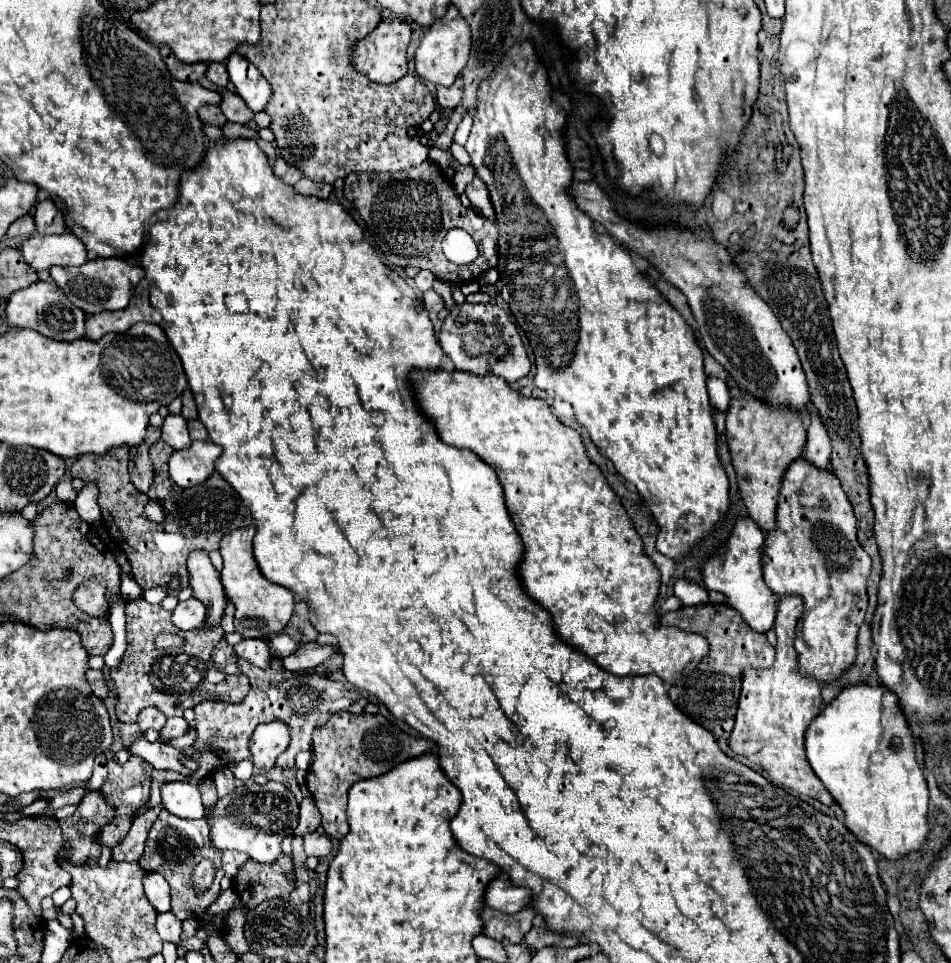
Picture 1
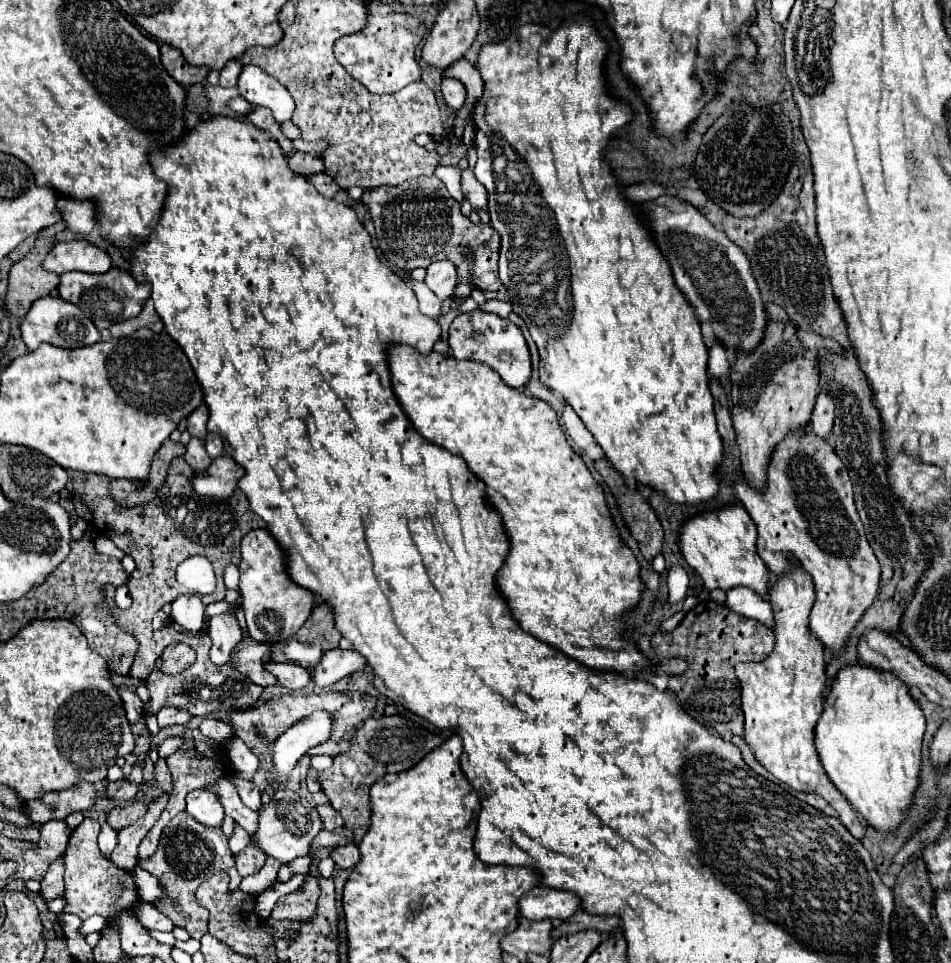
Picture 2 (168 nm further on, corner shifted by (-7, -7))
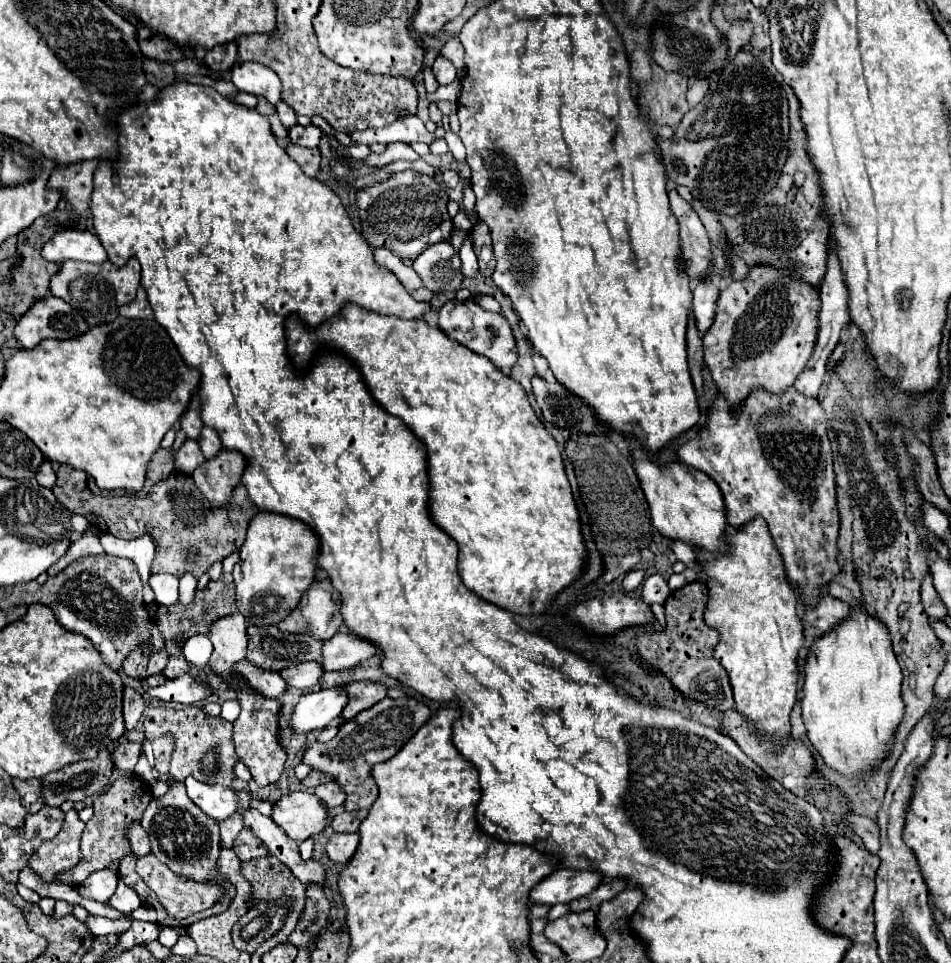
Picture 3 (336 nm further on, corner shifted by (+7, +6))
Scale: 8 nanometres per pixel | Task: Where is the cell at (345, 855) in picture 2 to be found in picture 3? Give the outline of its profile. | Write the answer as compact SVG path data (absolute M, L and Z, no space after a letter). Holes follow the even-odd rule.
M334 834L326 846L328 858L336 864L346 864L360 842L358 834Z

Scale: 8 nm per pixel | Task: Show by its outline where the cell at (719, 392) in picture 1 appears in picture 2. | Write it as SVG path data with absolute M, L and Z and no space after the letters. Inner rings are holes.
M714 343L714 347L710 349L710 359L708 359L708 371L714 379L724 379L730 375L730 363L726 359L726 351L720 343Z

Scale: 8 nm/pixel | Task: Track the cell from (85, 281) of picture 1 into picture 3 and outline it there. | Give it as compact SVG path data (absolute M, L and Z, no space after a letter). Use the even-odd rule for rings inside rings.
M130 258L122 268L112 266L112 262L90 264L68 260L60 264L60 272L50 280L50 292L56 298L68 302L90 328L114 322L118 318L118 310L136 298L136 290L140 286L140 262Z

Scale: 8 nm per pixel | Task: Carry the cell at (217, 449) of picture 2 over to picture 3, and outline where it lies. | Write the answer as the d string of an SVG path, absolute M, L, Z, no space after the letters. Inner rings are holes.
M204 426L204 428L202 428L202 434L200 434L198 444L200 444L200 448L202 448L202 452L204 452L206 460L210 460L210 458L218 456L218 452L222 450L220 436L216 434L216 430L214 430L214 428L208 428L208 426Z

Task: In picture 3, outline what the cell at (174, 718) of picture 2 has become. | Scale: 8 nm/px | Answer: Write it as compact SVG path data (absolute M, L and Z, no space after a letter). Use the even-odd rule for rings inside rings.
M182 674L176 680L170 680L164 686L150 688L148 694L152 698L160 698L166 702L180 702L180 704L202 704L214 692L210 692L204 682L192 678L192 674Z

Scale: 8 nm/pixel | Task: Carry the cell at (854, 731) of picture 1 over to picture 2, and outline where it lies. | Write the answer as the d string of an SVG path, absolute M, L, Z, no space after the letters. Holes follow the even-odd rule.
M862 663L848 665L836 675L824 713L816 725L816 751L836 789L864 817L864 821L878 831L896 831L910 817L914 793L920 785L924 723L924 713L910 697L908 687L894 675L864 667Z

